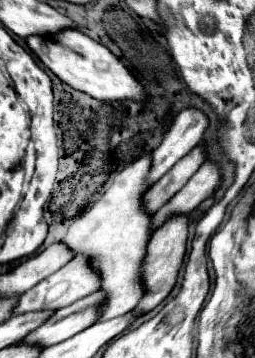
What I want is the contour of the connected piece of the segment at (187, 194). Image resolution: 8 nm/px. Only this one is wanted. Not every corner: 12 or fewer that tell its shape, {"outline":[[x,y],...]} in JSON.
{"outline":[[204,163],[154,213],[152,231],[174,215],[188,215],[220,185],[220,171]]}

